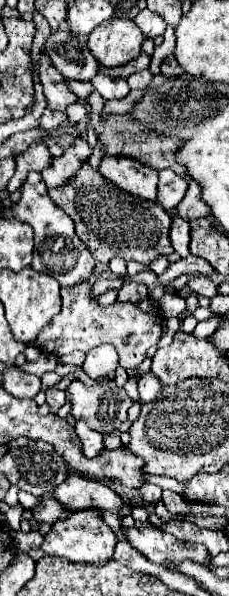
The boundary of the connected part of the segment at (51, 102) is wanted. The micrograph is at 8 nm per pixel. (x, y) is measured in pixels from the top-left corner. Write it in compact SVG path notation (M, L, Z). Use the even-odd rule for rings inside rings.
M44 49L40 51L38 57L40 57L40 73L38 75L44 85L44 95L48 99L48 107L56 109L56 111L64 111L66 105L76 101L76 95L66 89L64 77L52 67L52 61Z

